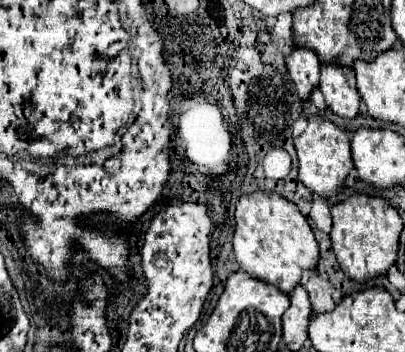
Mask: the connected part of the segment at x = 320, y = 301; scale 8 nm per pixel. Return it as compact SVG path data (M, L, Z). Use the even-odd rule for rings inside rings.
M317 270L303 272L301 286L303 286L303 288L307 290L307 294L309 294L309 302L311 302L311 312L313 312L313 314L331 312L331 310L335 308L335 302L333 302L333 298L331 298L333 286L331 286L327 280L323 280Z

